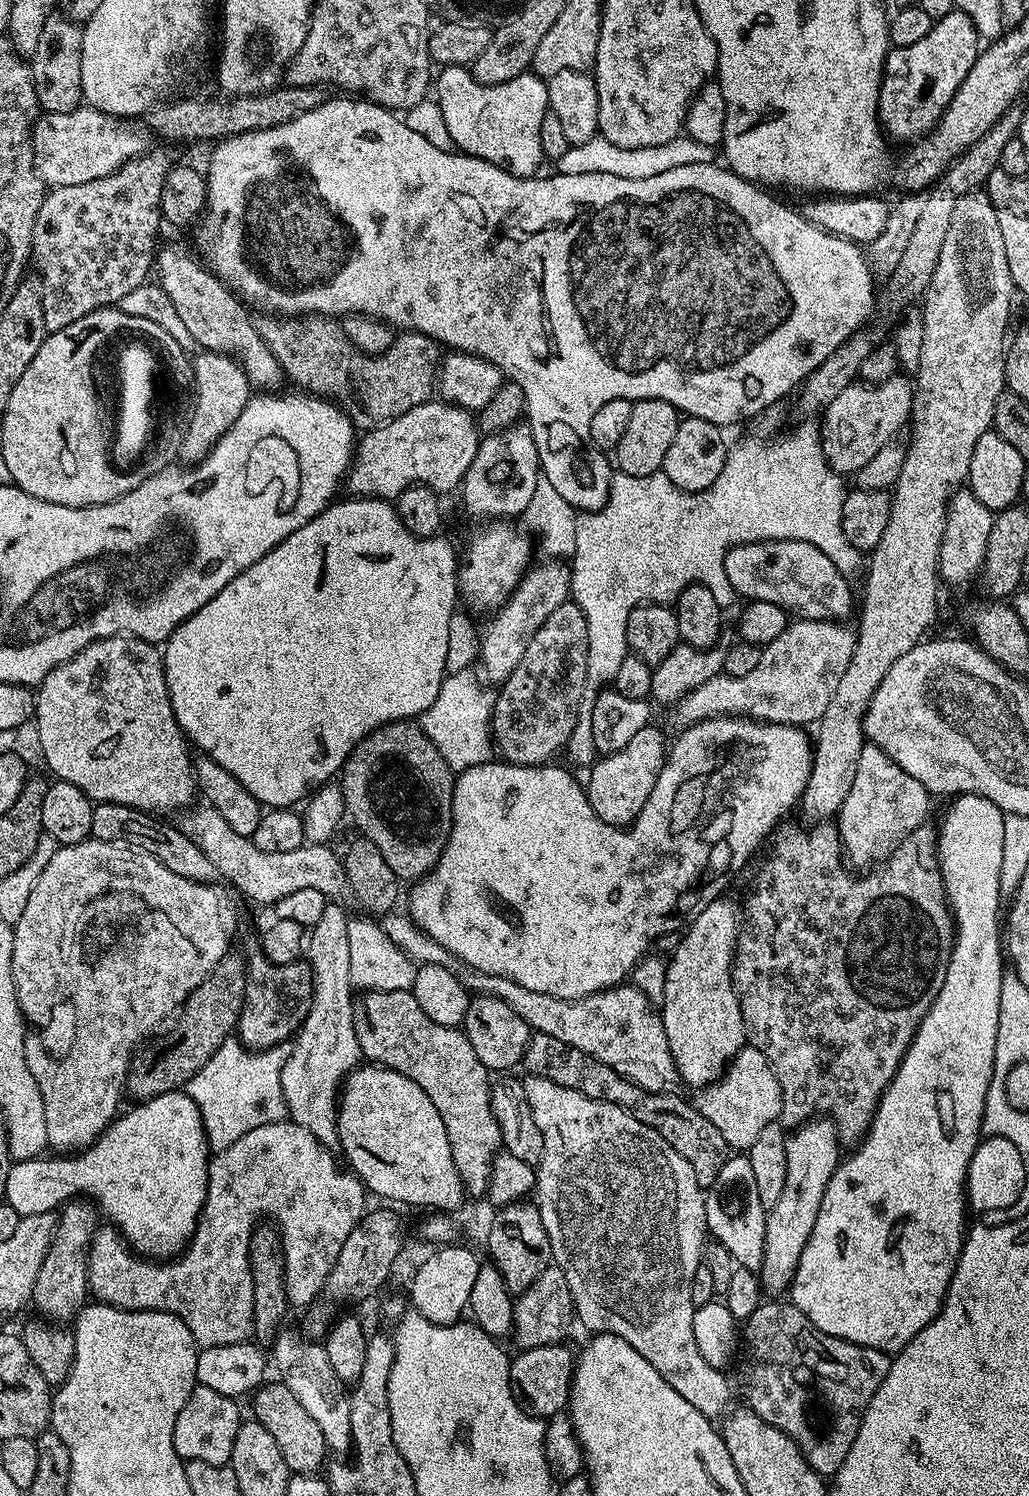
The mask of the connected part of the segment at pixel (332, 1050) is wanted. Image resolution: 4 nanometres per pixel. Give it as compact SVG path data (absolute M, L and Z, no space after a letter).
M330 902L322 910L322 918L318 918L306 936L306 963L312 969L312 999L295 1033L281 1078L287 1115L292 1123L310 1130L310 1134L325 1146L337 1143L336 1109L340 1093L349 1072L362 1060L350 974L350 916L338 903Z

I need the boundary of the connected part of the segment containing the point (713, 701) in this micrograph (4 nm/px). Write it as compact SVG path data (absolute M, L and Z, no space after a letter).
M793 619L774 642L763 645L764 653L755 670L742 678L734 678L721 673L702 686L696 687L683 697L676 710L680 712L683 723L696 723L714 716L741 715L749 719L762 720L769 724L795 724L806 726L815 723L824 714L834 691L846 669L850 666L850 658L854 654L856 632L848 629L847 623L833 620Z

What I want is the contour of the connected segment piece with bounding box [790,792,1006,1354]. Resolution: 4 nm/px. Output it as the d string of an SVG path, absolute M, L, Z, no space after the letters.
M966 792L957 795L951 801L952 804L944 812L944 821L938 824L936 834L936 857L940 859L940 877L944 879L944 894L948 901L948 907L954 917L954 939L952 942L952 953L950 954L950 962L946 966L946 978L942 982L942 990L938 990L938 998L934 998L934 1002L930 1006L930 1010L926 1014L926 1018L922 1018L920 1028L916 1031L916 1037L912 1039L912 1044L908 1048L908 1053L904 1056L904 1060L900 1064L900 1068L896 1071L896 1077L890 1082L890 1086L885 1090L880 1105L876 1108L876 1113L872 1119L872 1124L868 1127L868 1134L863 1140L859 1141L858 1148L860 1152L856 1152L853 1156L845 1155L840 1161L840 1165L834 1170L834 1174L830 1178L830 1182L826 1186L826 1194L822 1194L822 1210L818 1210L818 1222L814 1222L814 1230L810 1230L810 1242L806 1242L806 1246L802 1250L802 1258L798 1262L798 1270L792 1279L792 1287L790 1289L790 1303L798 1306L798 1310L802 1310L802 1314L806 1314L806 1318L818 1330L822 1330L831 1336L837 1336L843 1340L854 1342L863 1348L873 1348L879 1352L887 1352L895 1354L901 1352L915 1336L940 1313L940 1308L944 1304L944 1298L948 1294L948 1287L952 1281L952 1275L956 1269L956 1264L960 1260L960 1251L964 1245L964 1237L966 1235L966 1223L964 1224L964 1212L966 1213L966 1185L968 1182L968 1167L970 1166L970 1158L974 1158L974 1150L980 1145L982 1139L982 1129L984 1127L984 1111L989 1107L988 1091L993 1091L994 1079L992 1071L994 1070L994 1050L996 1049L996 1036L1000 1032L1000 995L1002 994L1002 978L1006 971L1006 953L1002 947L1002 897L1000 895L1000 875L1002 874L1002 834L1004 833L1004 818L1006 813L998 806L994 806L994 802L990 802L990 798L982 798L973 792Z

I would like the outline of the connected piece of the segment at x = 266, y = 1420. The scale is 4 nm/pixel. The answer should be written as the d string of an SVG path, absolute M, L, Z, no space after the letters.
M265 1383L256 1389L251 1400L251 1415L262 1426L266 1426L266 1430L270 1430L271 1436L274 1437L274 1442L278 1442L278 1450L282 1450L282 1458L286 1458L289 1473L310 1476L319 1473L320 1467L325 1467L324 1459L330 1456L326 1438L322 1438L322 1430L318 1430L314 1418L306 1414L306 1410L298 1403L298 1398L290 1394L285 1384Z

